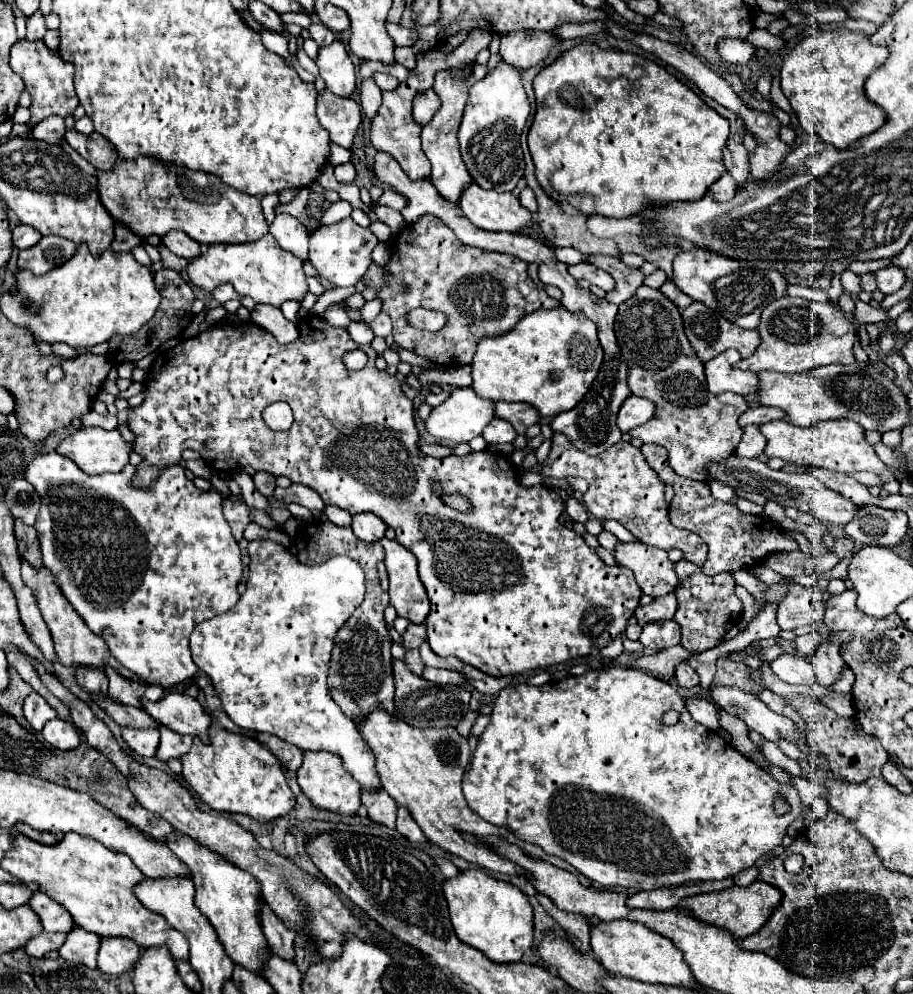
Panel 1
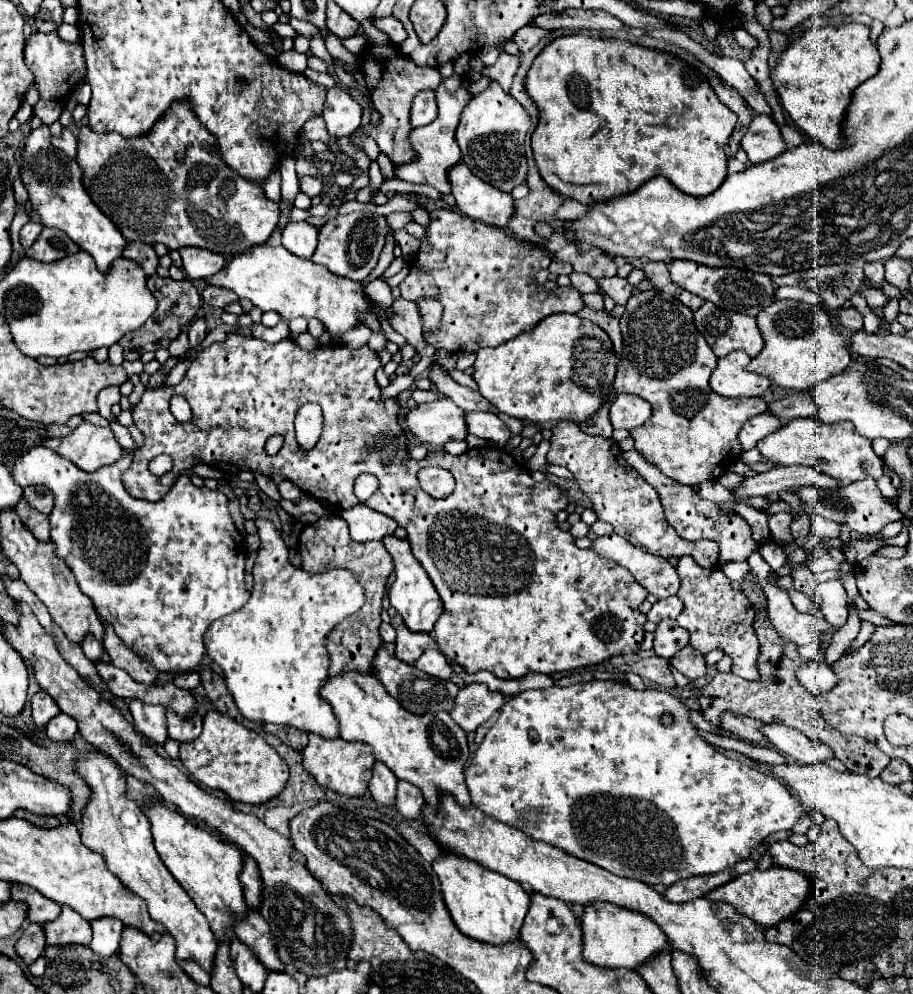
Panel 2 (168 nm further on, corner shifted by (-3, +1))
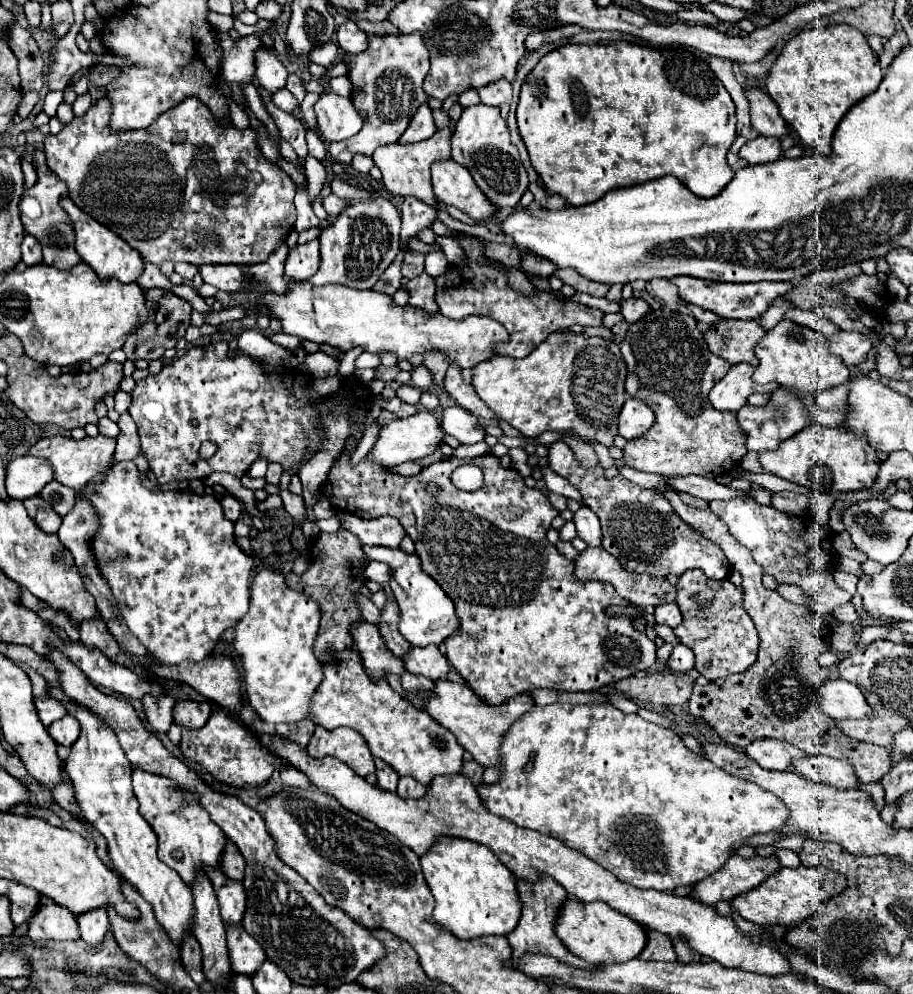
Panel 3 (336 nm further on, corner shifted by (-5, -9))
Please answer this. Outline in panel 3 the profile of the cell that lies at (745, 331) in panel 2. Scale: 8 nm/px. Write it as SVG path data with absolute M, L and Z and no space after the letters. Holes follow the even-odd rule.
M721 319L703 333L705 343L713 355L727 359L731 365L749 363L757 367L759 359L755 355L755 345L767 331L757 321L735 321Z

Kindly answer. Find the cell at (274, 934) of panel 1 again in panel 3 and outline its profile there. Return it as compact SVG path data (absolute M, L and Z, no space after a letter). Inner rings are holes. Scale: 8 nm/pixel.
M227 843L225 847L225 859L221 859L221 869L231 881L243 881L245 879L245 861L243 855L233 847L233 843Z

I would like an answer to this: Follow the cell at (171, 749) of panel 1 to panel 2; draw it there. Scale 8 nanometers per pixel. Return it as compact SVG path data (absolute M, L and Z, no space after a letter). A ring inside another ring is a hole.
M167 709L169 737L179 743L195 741L195 737L199 737L199 733L201 733L201 723L203 723L203 719L199 713L195 713L195 717L179 717L177 713L171 713Z

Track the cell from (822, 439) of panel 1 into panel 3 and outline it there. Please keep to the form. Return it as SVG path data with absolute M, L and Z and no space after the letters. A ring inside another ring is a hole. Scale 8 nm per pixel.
M811 423L791 439L785 439L775 451L761 451L759 463L767 473L823 493L869 489L875 485L879 471L879 459L865 439L857 439L857 435L849 435L839 427L829 429L817 423Z

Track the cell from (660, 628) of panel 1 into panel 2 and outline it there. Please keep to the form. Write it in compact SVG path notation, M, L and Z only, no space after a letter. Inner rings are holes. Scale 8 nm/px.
M667 619L667 621L661 621L657 625L653 649L659 657L671 659L687 643L689 643L689 633L683 627L679 627L679 623L675 619Z

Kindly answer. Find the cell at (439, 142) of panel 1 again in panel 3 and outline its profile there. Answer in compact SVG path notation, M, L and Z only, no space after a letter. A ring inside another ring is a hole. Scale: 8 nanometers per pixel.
M435 109L433 119L437 125L437 131L433 137L419 141L419 143L393 143L379 147L373 153L373 161L383 173L383 185L387 187L389 193L401 195L401 197L417 197L419 201L427 203L429 207L437 207L437 197L433 193L433 183L431 183L431 165L439 161L449 161L451 159L451 137L455 131L455 121L447 115L445 109Z

